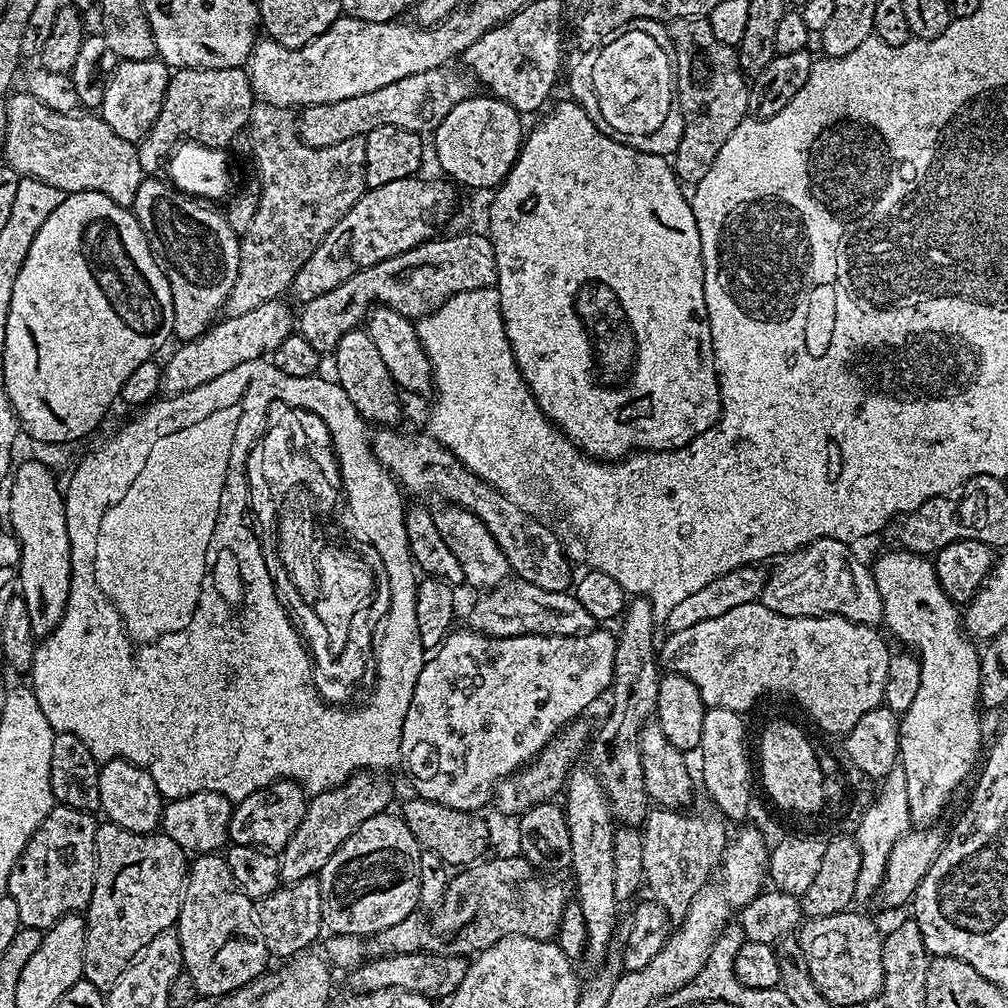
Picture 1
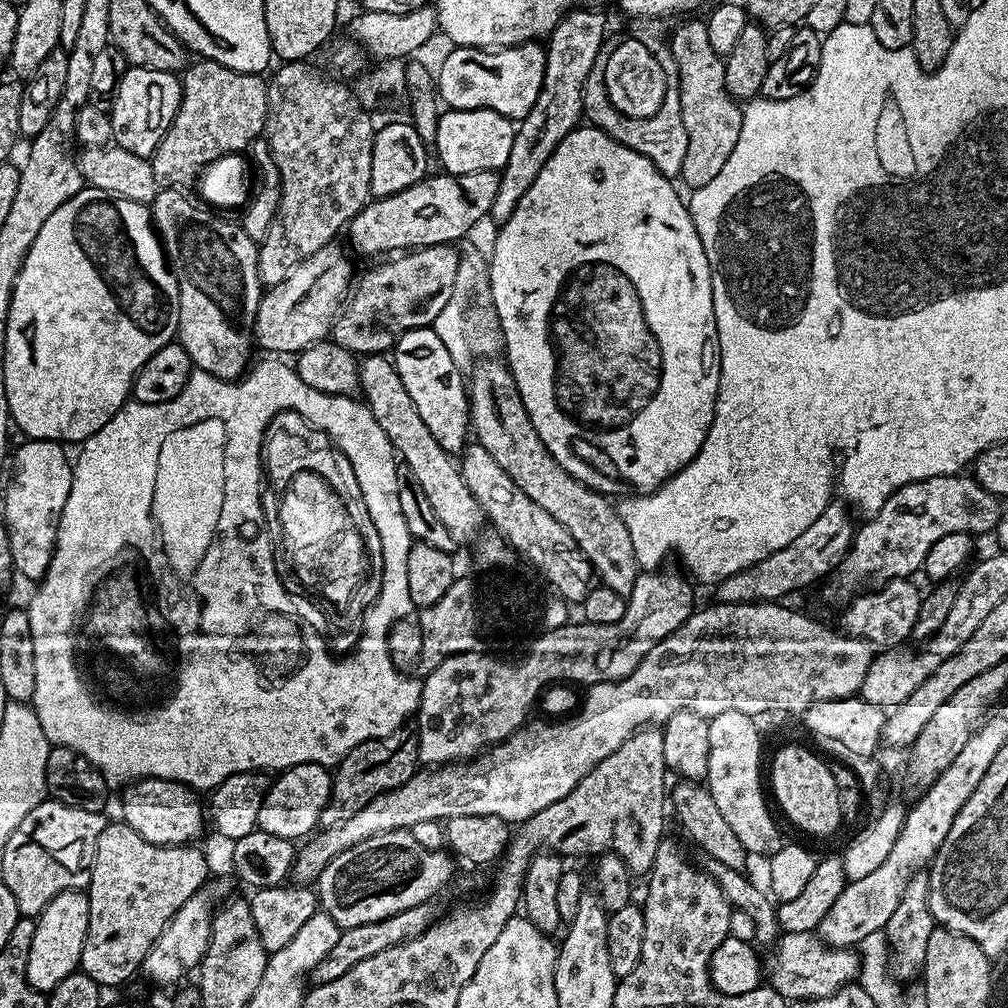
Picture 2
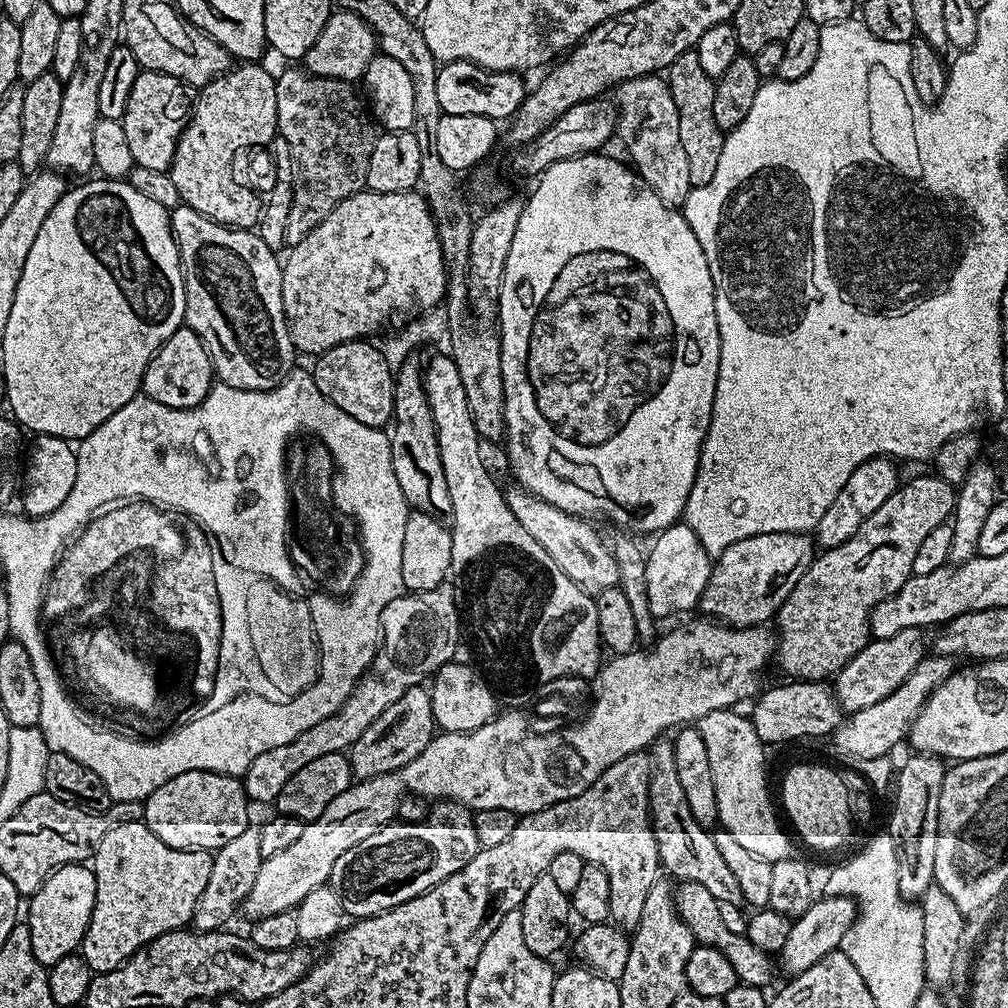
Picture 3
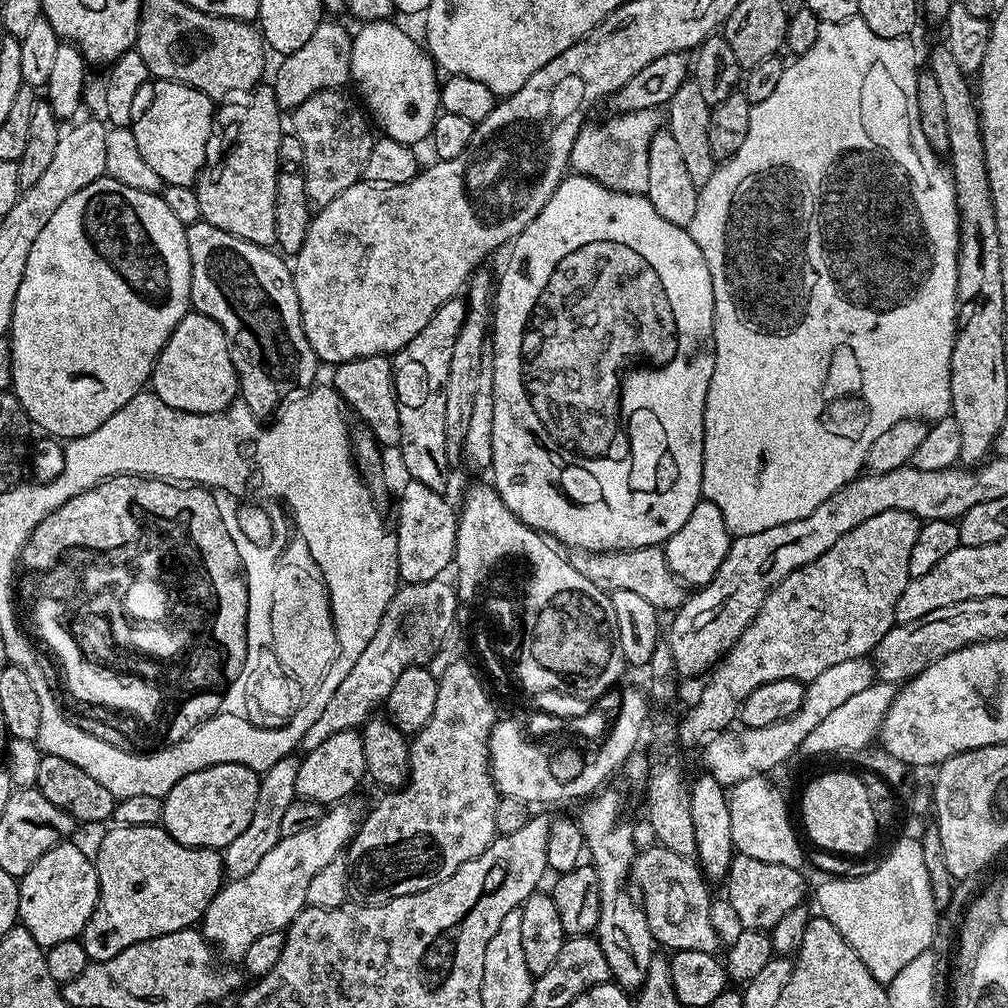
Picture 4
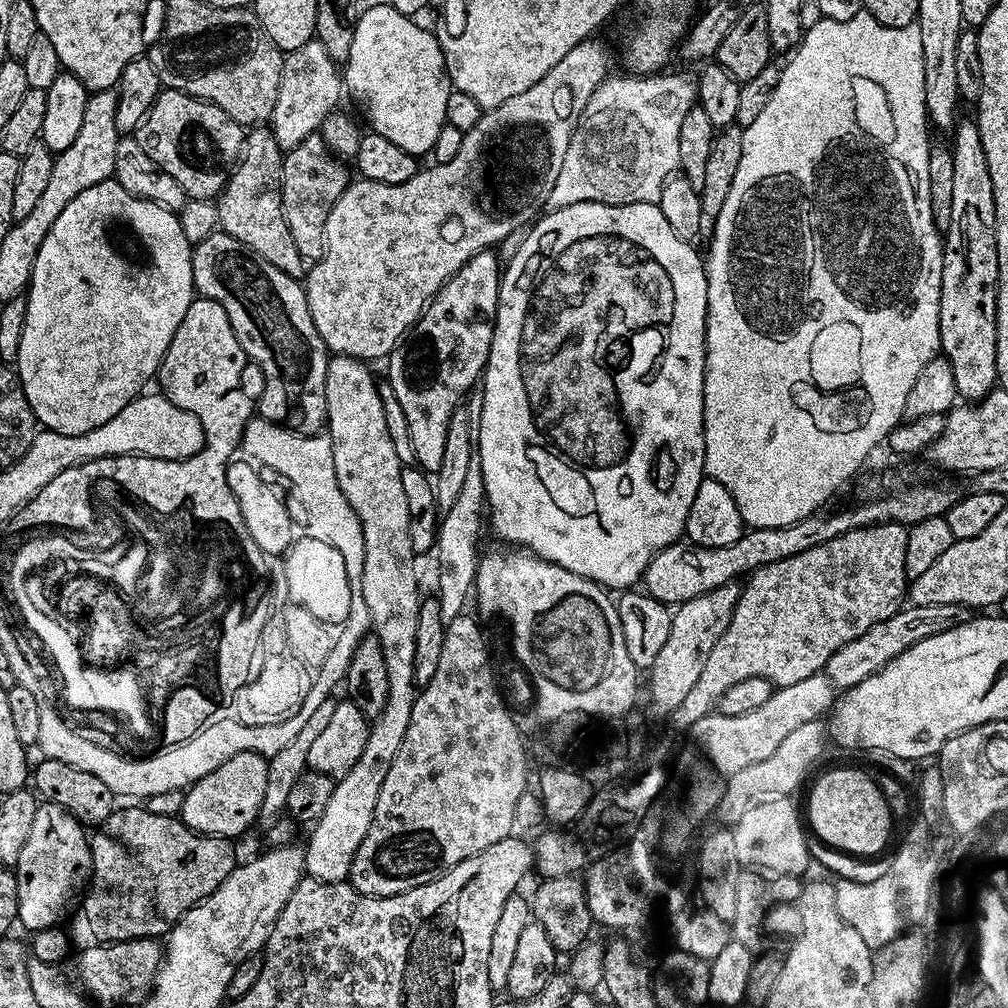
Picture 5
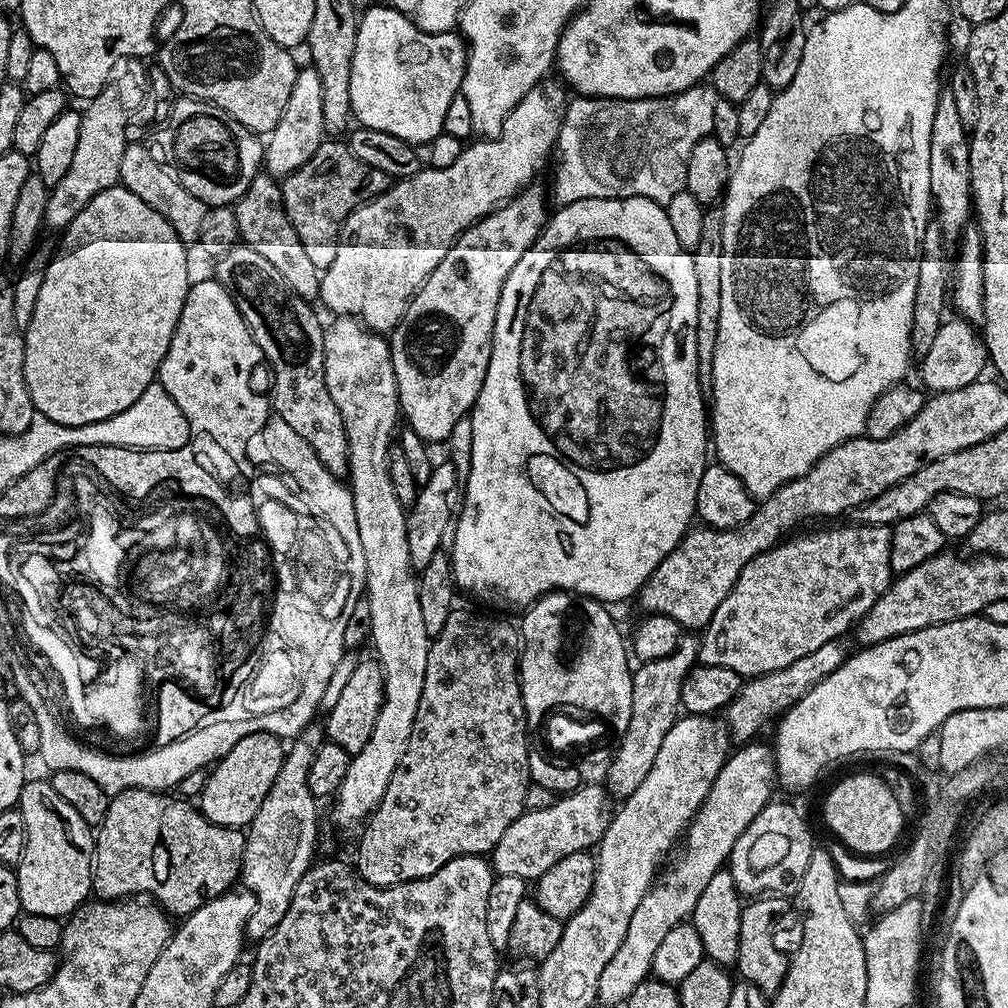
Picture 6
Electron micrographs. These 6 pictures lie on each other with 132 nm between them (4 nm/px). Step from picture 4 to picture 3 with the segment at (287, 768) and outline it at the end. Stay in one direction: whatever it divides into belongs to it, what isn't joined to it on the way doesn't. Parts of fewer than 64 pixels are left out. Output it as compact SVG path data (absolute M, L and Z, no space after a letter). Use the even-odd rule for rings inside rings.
M249 826L238 838L226 842L226 846L215 849L210 866L210 878L206 882L206 890L202 890L202 898L198 898L198 906L192 915L191 927L196 932L218 932L235 912L241 911L244 900L250 894L250 886L254 886L254 878L258 878L260 863L265 856L260 853L260 833Z

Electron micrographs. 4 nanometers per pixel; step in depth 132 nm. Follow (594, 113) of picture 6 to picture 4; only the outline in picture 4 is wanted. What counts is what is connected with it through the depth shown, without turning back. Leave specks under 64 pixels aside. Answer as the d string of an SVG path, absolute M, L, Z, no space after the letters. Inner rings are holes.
M650 108L614 115L604 124L589 123L581 128L571 148L569 165L577 175L596 180L612 192L643 195L649 186L649 145L661 129L661 111Z

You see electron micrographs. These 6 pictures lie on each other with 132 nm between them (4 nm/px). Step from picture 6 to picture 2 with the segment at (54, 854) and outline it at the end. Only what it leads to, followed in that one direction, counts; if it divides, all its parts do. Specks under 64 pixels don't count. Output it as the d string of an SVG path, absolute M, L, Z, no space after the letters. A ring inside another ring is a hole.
M71 888L54 898L35 917L34 942L30 942L30 958L26 962L28 985L36 992L50 993L66 974L80 968L82 946L86 942L86 930L90 918L90 902L87 891Z

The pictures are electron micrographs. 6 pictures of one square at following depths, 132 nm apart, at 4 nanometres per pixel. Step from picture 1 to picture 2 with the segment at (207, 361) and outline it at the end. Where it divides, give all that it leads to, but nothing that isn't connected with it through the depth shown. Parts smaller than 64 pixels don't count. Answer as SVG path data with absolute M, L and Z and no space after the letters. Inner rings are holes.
M330 243L322 250L318 250L316 254L310 254L306 262L298 262L298 266L294 266L294 270L290 270L290 274L286 274L282 282L271 285L261 295L254 325L254 340L259 347L261 344L268 351L265 353L292 352L291 354L298 354L304 348L317 344L319 340L325 339L331 333L332 323L341 311L342 301L354 280L351 262L344 257L343 250L336 247L335 243Z

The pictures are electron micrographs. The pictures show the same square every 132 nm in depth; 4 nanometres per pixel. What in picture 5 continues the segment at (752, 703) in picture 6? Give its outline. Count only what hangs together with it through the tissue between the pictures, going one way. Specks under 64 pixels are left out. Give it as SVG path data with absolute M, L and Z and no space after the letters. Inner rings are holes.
M912 604L901 607L900 611L886 618L886 622L878 622L878 626L870 626L866 634L862 634L854 642L846 642L842 650L834 650L834 654L830 654L830 662L826 662L823 675L828 677L832 687L837 690L853 688L858 686L858 682L866 682L870 674L882 670L882 666L898 658L898 654L910 650L924 638L942 634L947 628L952 628L955 624L964 624L967 620L973 619L973 616L973 609L961 604L931 604L930 606Z

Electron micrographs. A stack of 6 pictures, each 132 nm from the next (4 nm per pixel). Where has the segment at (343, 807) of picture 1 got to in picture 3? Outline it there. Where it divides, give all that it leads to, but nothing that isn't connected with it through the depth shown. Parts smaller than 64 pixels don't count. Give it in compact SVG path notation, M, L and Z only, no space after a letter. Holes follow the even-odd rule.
M424 686L406 690L406 694L402 694L398 702L390 702L390 706L386 706L386 710L382 710L382 714L378 714L378 718L370 722L366 730L362 730L362 738L352 744L347 757L352 764L353 777L356 780L369 780L414 762L414 758L426 750L437 732L431 691Z

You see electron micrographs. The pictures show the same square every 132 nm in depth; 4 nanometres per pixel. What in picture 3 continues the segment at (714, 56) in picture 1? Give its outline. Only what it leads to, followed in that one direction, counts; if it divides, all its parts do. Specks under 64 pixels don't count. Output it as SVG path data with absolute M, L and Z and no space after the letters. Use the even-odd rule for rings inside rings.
M695 50L678 54L666 69L668 89L678 110L678 134L682 137L682 150L686 150L686 162L690 165L690 182L693 188L706 186L718 170L718 158L722 158L725 133L714 122L714 90L716 81L702 70Z

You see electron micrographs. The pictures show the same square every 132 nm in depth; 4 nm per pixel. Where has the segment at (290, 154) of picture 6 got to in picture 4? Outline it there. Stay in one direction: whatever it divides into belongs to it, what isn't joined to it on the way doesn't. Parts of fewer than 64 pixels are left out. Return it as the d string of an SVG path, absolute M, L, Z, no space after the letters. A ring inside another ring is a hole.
M325 18L321 20L318 30L314 30L314 34L310 34L309 40L302 47L294 50L294 54L283 57L279 61L281 64L276 68L274 87L276 89L276 103L280 105L281 109L291 110L297 108L302 102L306 102L306 98L310 98L322 90L326 90L327 88L340 90L345 87L344 83L346 85L349 83L352 74L353 33L351 31L347 32L336 20L339 19Z

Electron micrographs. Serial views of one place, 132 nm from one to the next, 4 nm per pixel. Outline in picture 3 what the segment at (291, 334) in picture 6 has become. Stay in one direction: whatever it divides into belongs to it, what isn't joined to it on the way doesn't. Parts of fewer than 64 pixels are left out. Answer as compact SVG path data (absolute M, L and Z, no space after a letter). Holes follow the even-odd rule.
M181 202L177 208L171 209L170 219L176 233L186 290L184 324L198 334L202 346L208 351L215 379L238 390L265 392L277 388L297 367L298 359L282 306L281 257L272 252L255 231L228 228L207 220L186 203Z

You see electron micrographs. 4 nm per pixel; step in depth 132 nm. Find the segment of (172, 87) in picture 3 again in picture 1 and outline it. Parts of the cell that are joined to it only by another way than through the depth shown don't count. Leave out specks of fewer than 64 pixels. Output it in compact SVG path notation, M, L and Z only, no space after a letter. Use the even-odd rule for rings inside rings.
M159 58L120 60L106 86L106 98L102 98L102 106L98 110L100 119L110 126L110 130L114 130L114 134L118 134L118 138L133 142L143 140L162 110L169 75L168 65Z

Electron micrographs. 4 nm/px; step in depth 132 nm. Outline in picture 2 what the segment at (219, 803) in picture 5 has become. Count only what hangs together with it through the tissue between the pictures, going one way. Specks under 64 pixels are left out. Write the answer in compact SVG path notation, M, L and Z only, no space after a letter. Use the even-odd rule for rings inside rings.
M138 780L123 789L124 801L120 804L120 812L123 823L128 824L142 838L146 838L146 842L154 842L155 844L183 844L185 846L196 842L196 839L204 832L204 824L206 828L206 808L195 791L179 784L173 780Z

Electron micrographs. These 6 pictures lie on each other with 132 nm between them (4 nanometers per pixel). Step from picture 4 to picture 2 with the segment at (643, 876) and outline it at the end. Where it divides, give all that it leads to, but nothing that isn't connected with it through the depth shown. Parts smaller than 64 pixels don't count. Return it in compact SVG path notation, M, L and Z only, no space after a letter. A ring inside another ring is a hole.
M785 932L776 937L769 952L772 953L765 955L762 960L767 987L773 988L788 1002L826 998L839 988L853 983L860 974L860 958L853 949L831 948L816 932Z

